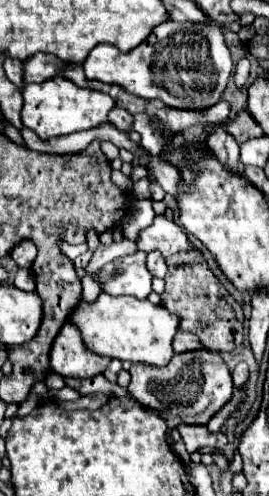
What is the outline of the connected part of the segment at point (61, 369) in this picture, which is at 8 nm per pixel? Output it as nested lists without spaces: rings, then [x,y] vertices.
[[[73,325],[61,327],[61,331],[57,333],[51,345],[51,355],[49,355],[49,367],[55,373],[63,377],[79,377],[79,379],[87,379],[103,373],[109,361],[111,361],[109,357],[89,353],[81,337],[77,337],[77,329],[73,329]]]

